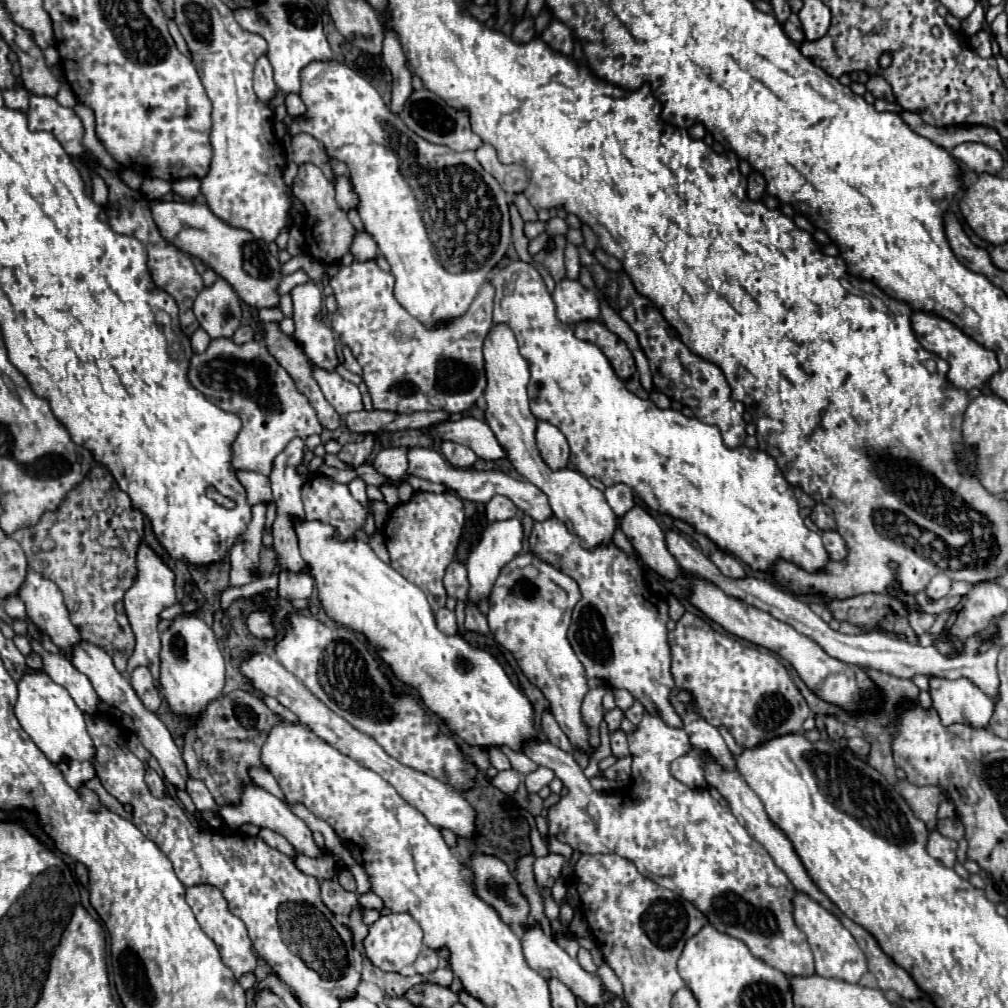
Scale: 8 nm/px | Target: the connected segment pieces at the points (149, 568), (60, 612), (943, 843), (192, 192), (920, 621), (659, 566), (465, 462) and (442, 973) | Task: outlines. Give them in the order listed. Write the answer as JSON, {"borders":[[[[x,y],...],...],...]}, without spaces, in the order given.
{"borders":[[[[141,543],[141,549],[137,553],[137,581],[133,583],[133,587],[125,593],[125,611],[131,623],[131,629],[135,633],[137,645],[135,645],[135,653],[129,659],[127,665],[127,673],[133,671],[133,667],[139,665],[147,665],[153,673],[153,679],[159,681],[159,651],[161,651],[161,641],[159,641],[159,631],[157,631],[157,623],[159,623],[159,613],[165,607],[171,607],[177,599],[175,599],[175,575],[173,571],[163,565],[161,557],[157,557],[153,553],[153,549],[149,549],[145,543]]],[[[27,569],[25,583],[19,589],[19,597],[25,603],[27,617],[47,633],[59,649],[81,641],[77,627],[69,621],[69,611],[63,603],[63,595],[51,579],[45,579],[41,573]]],[[[937,831],[929,833],[927,853],[931,857],[937,857],[943,865],[953,867],[953,863],[955,863],[955,849],[957,849],[957,841],[953,841],[953,839],[937,833]]],[[[187,177],[173,183],[173,191],[189,201],[195,201],[201,195],[201,181],[197,177]]],[[[913,611],[913,613],[909,615],[909,625],[911,625],[911,629],[913,629],[917,635],[927,633],[927,631],[931,629],[933,621],[935,621],[935,615],[927,615],[927,613],[923,613],[923,611]]],[[[641,505],[629,509],[621,517],[621,529],[645,561],[645,565],[649,565],[653,571],[657,571],[665,579],[675,579],[683,575],[683,569],[667,549],[663,529],[647,509],[643,509]]],[[[443,441],[441,443],[441,451],[443,451],[445,459],[453,467],[471,467],[475,463],[475,459],[477,459],[477,455],[469,447],[453,443],[453,441]]],[[[439,967],[439,969],[435,969],[433,973],[427,975],[427,981],[443,985],[443,987],[449,987],[451,981],[453,981],[453,971],[449,967]]]]}

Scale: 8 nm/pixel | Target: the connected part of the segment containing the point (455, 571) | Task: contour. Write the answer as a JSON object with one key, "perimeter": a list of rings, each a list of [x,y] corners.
{"perimeter":[[[453,559],[445,571],[445,589],[447,589],[447,595],[453,597],[453,599],[461,599],[465,601],[467,599],[467,593],[469,593],[469,579],[467,579],[467,565]]]}

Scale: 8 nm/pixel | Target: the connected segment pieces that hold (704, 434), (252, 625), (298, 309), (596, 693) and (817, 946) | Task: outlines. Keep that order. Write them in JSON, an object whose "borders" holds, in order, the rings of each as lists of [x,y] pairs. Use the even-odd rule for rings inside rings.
{"borders":[[[[515,259],[507,267],[495,269],[489,283],[495,287],[493,323],[505,323],[511,327],[519,343],[519,353],[531,363],[531,411],[537,419],[545,419],[565,433],[571,447],[571,465],[579,473],[595,477],[607,487],[615,483],[629,485],[649,509],[691,523],[699,533],[745,561],[751,569],[769,571],[771,563],[779,557],[793,561],[805,571],[819,571],[825,567],[829,555],[823,551],[821,535],[805,527],[793,489],[785,481],[773,457],[745,445],[729,449],[715,425],[701,423],[695,417],[685,417],[675,409],[659,409],[651,399],[639,399],[631,393],[615,375],[601,349],[577,339],[573,329],[557,319],[555,303],[543,283],[543,277],[533,265]]],[[[263,611],[251,613],[251,615],[247,617],[247,625],[249,625],[249,631],[251,631],[257,639],[273,639],[273,637],[275,637],[275,627],[271,625],[269,613],[263,613]]],[[[313,281],[291,289],[295,341],[303,347],[305,355],[325,369],[337,365],[333,331],[321,319],[321,291]]],[[[599,685],[591,689],[583,699],[581,713],[585,713],[585,723],[593,729],[593,733],[597,733],[597,737],[593,737],[593,745],[599,745],[599,723],[603,721],[603,715],[605,715],[605,709],[601,703],[603,695],[605,695],[605,685]]],[[[795,891],[793,899],[793,917],[797,927],[807,935],[807,941],[815,953],[815,971],[821,977],[831,977],[831,979],[841,979],[847,983],[859,983],[861,975],[867,971],[867,957],[857,945],[855,937],[843,927],[839,917],[825,909],[819,901],[811,899],[803,891]]]]}

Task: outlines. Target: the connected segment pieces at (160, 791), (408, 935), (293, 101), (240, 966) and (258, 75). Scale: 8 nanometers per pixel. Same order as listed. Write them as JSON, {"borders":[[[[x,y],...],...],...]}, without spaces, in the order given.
{"borders":[[[[147,769],[147,773],[145,773],[145,783],[149,785],[149,789],[151,789],[151,793],[153,793],[155,797],[163,797],[163,795],[165,795],[165,781],[157,775],[157,771]]],[[[389,913],[381,915],[373,925],[369,925],[369,933],[363,939],[365,953],[369,961],[381,971],[401,971],[407,965],[413,965],[423,945],[421,925],[409,913]]],[[[287,95],[287,97],[285,97],[285,105],[287,105],[287,113],[289,113],[291,117],[297,117],[297,115],[305,113],[305,105],[303,105],[303,101],[299,99],[299,95]]],[[[195,885],[195,887],[189,887],[187,889],[187,903],[193,909],[195,919],[201,925],[201,929],[215,941],[215,945],[217,945],[217,949],[221,953],[223,963],[235,973],[235,977],[241,977],[243,973],[255,971],[257,955],[253,951],[253,943],[251,943],[251,939],[247,935],[247,929],[245,929],[243,921],[229,913],[227,901],[223,899],[221,891],[217,887],[213,887],[213,885]]],[[[265,55],[255,65],[255,93],[257,93],[257,99],[265,105],[269,105],[277,95],[277,85],[273,81],[273,69]]]]}

